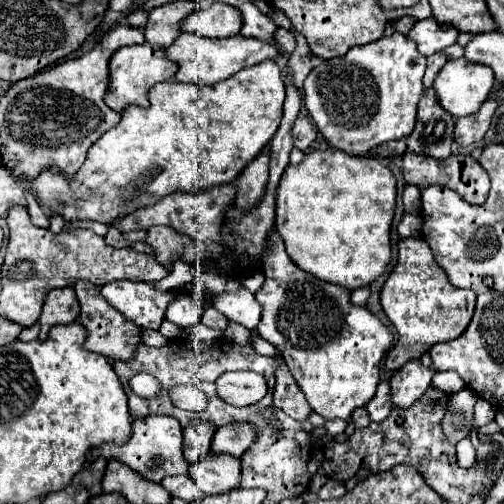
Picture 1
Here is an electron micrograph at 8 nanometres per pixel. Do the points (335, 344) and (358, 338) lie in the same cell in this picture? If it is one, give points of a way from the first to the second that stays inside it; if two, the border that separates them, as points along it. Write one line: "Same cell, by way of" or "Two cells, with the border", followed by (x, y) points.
Same cell, by way of (351, 339)

